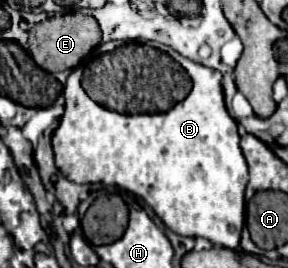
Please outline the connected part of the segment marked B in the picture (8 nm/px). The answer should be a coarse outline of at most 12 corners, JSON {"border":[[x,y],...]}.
{"border":[[221,73],[163,115],[121,115],[67,77],[51,137],[73,183],[143,199],[235,249],[247,163]]}

